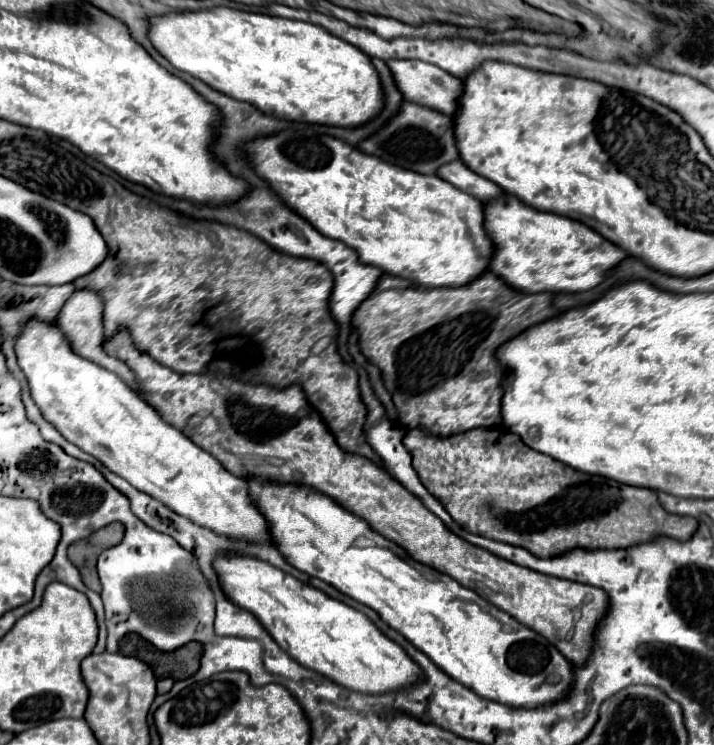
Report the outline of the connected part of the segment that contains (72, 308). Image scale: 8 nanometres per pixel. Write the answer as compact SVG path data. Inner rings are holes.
M77 291L73 293L67 303L63 305L63 309L57 315L57 325L61 325L61 331L65 335L65 339L69 341L69 345L73 347L73 351L77 351L77 355L83 355L85 359L97 363L99 367L107 367L107 371L113 371L115 375L121 375L121 379L125 379L125 383L131 383L131 389L141 395L141 389L137 387L137 379L133 379L133 371L129 371L129 367L125 363L121 363L115 357L109 357L103 351L103 315L101 315L101 297L95 291Z

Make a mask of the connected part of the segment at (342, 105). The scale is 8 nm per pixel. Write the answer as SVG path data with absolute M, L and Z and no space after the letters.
M217 7L209 11L185 11L177 15L153 17L149 39L179 71L201 79L223 95L251 103L261 113L277 119L355 129L377 117L385 105L381 81L371 59L361 49L341 41L313 23Z

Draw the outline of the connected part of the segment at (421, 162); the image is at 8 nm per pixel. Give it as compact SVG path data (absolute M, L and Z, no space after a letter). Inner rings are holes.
M409 101L401 105L399 113L379 133L363 141L359 149L367 155L379 157L387 163L393 163L397 167L417 171L423 175L437 175L439 167L443 167L445 163L453 163L459 157L457 145L455 145L453 119Z

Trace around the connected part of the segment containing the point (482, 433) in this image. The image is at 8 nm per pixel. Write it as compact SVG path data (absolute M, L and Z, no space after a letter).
M409 429L403 437L403 445L411 453L413 469L419 473L423 485L463 529L523 547L537 557L557 557L571 549L629 549L657 537L687 541L697 531L697 519L667 513L659 505L655 491L619 485L599 475L581 473L557 459L543 459L543 453L535 453L519 435L507 429L473 429L451 437L433 437L421 429Z

